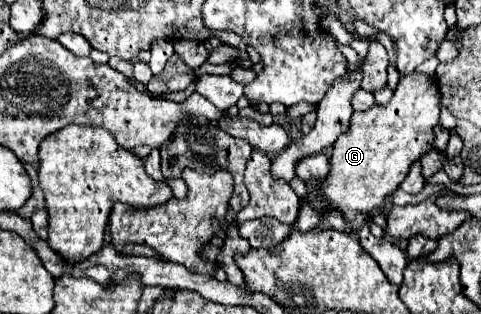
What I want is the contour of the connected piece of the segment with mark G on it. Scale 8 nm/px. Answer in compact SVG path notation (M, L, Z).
M412 72L408 76L400 76L400 82L394 90L394 96L388 104L354 112L350 118L350 128L338 136L334 142L334 150L330 156L330 176L322 184L322 196L328 202L330 208L338 208L350 228L360 228L364 218L384 204L384 200L400 186L400 182L408 176L410 166L420 160L426 152L430 152L434 146L434 126L440 120L440 80L436 74L422 74Z

